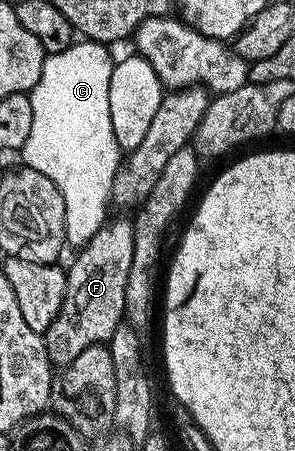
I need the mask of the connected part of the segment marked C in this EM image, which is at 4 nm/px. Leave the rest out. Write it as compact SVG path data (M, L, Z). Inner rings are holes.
M76 41L64 51L45 58L42 77L38 77L30 92L34 109L30 137L26 137L26 145L18 152L19 158L24 158L21 159L23 166L50 177L58 193L62 193L62 201L66 205L64 238L67 246L73 249L87 245L90 237L94 237L94 233L98 233L98 229L109 218L108 207L110 208L114 177L122 162L122 152L114 137L114 125L110 125L110 77L114 58L108 51L111 50L103 43Z

